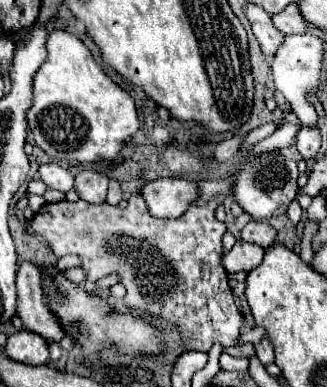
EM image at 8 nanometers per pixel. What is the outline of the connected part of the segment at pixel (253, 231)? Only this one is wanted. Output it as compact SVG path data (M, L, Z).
M251 221L251 223L247 223L241 229L241 239L243 241L259 243L265 249L269 249L271 245L275 245L275 237L277 237L277 231L271 225L261 223L261 221Z

